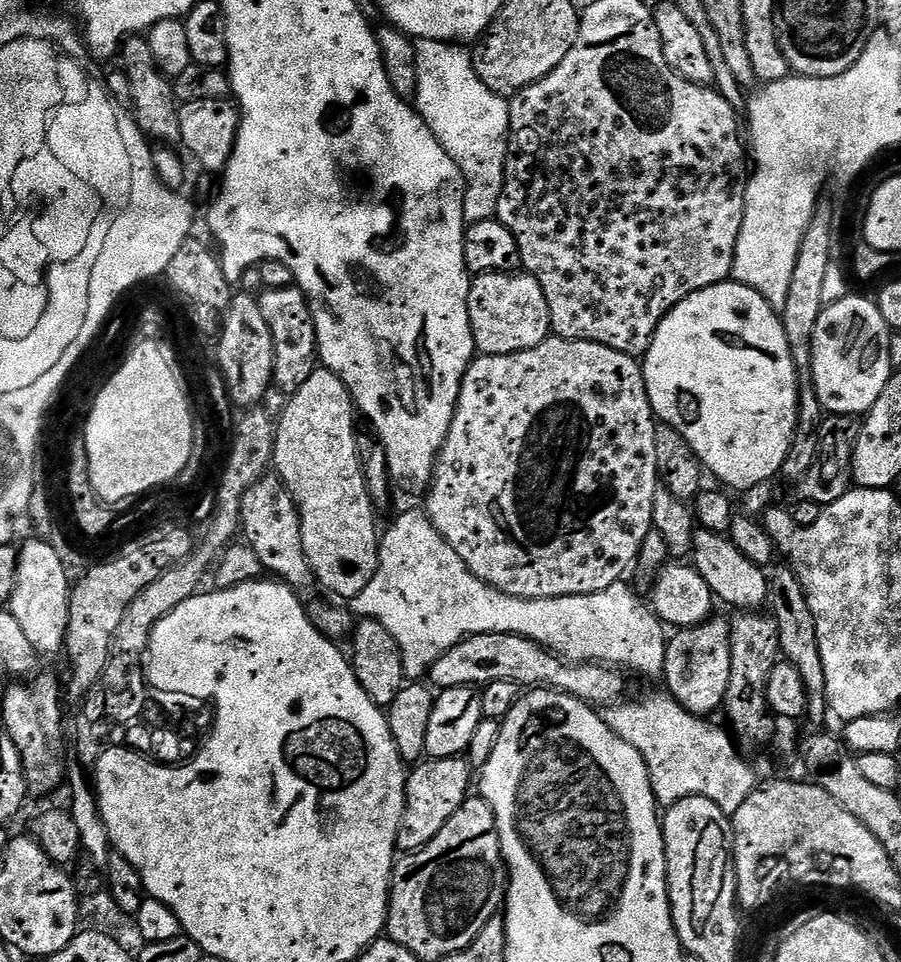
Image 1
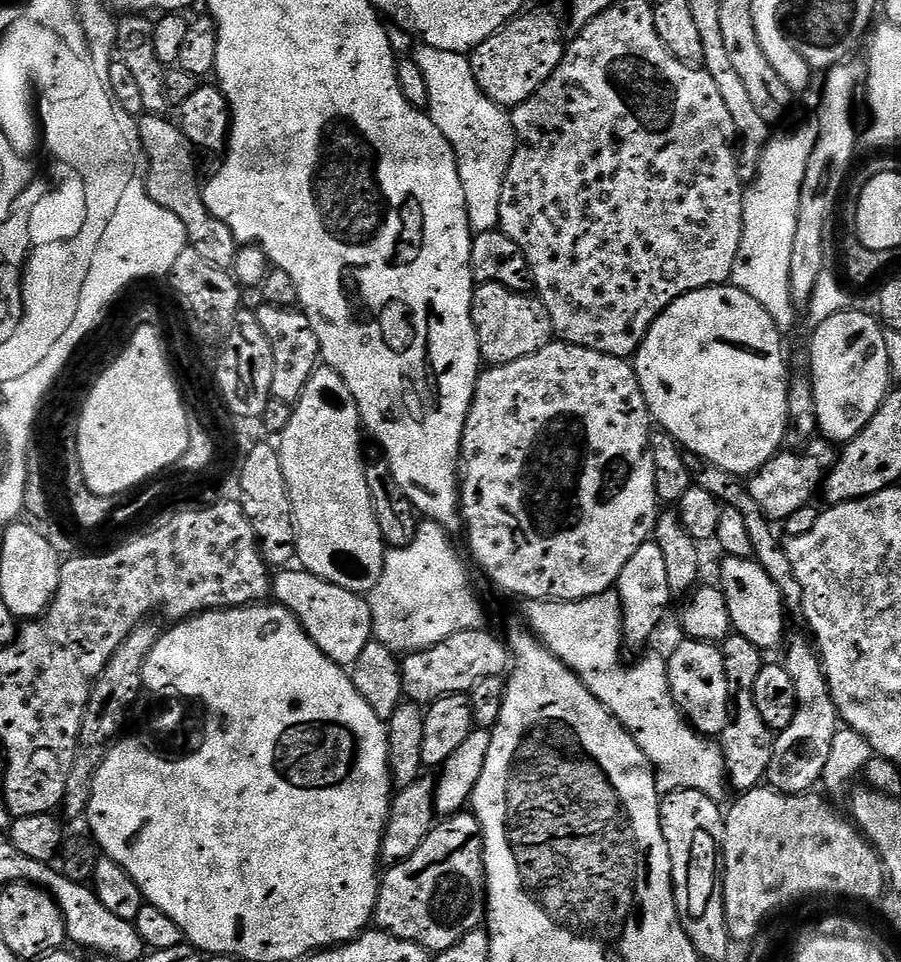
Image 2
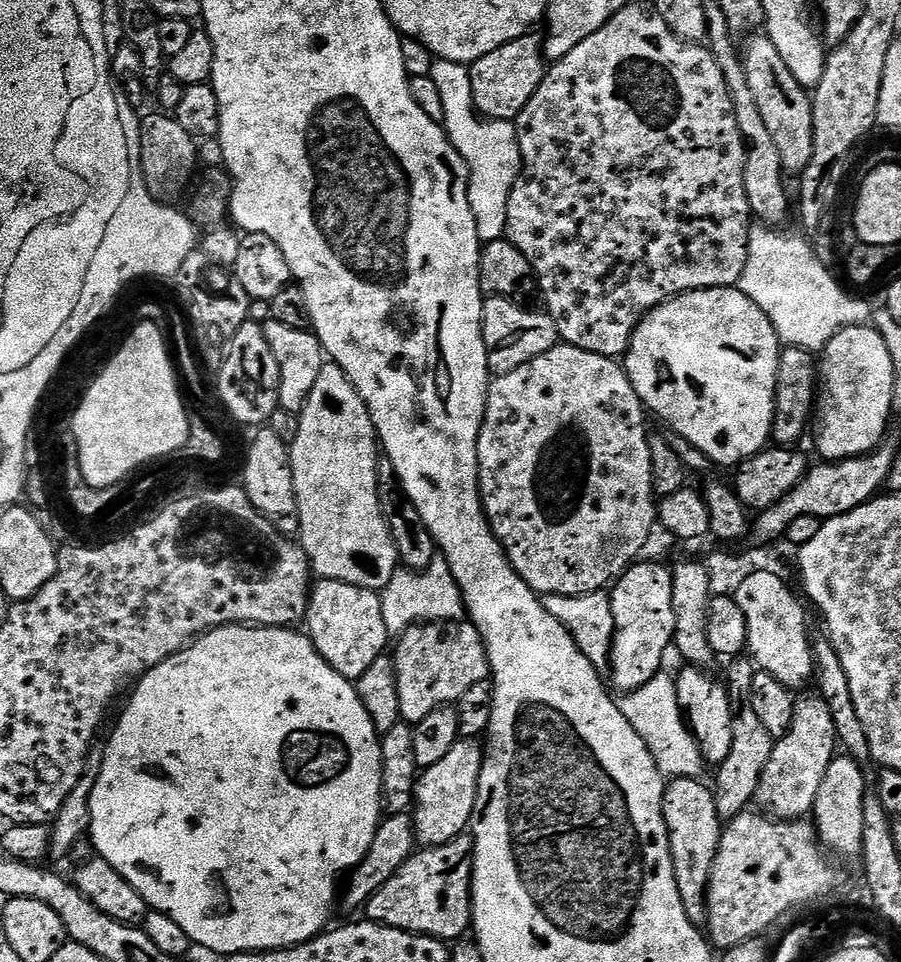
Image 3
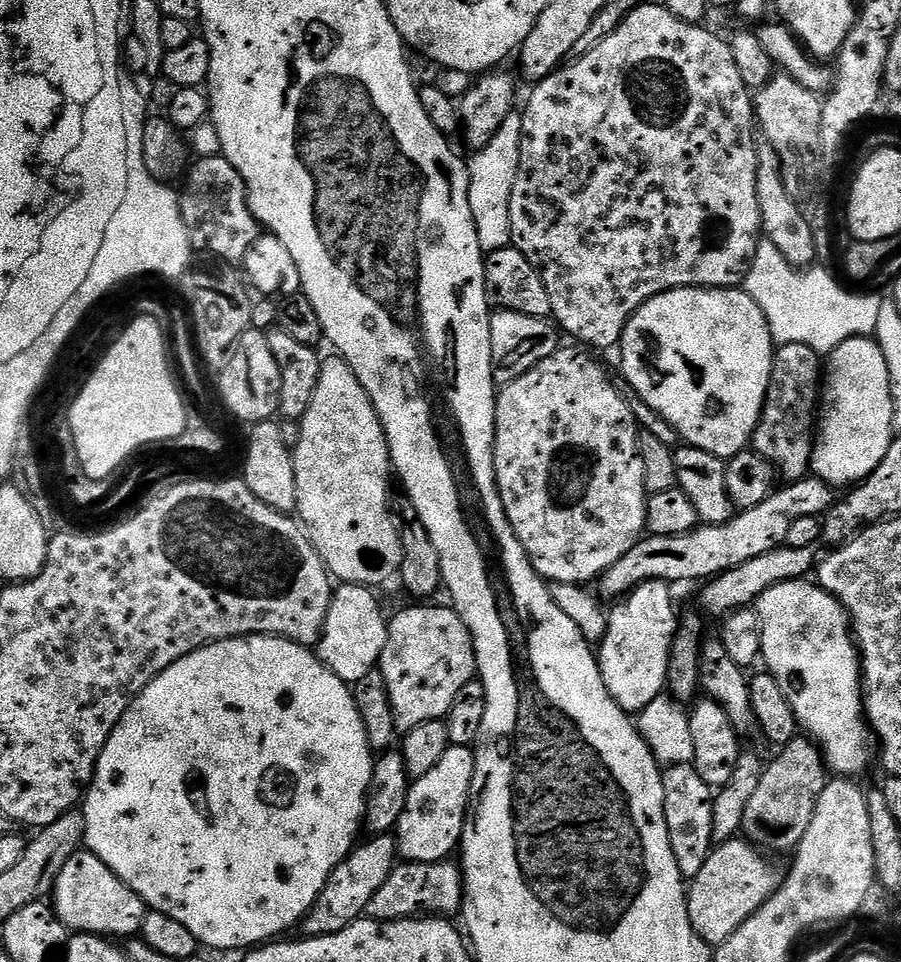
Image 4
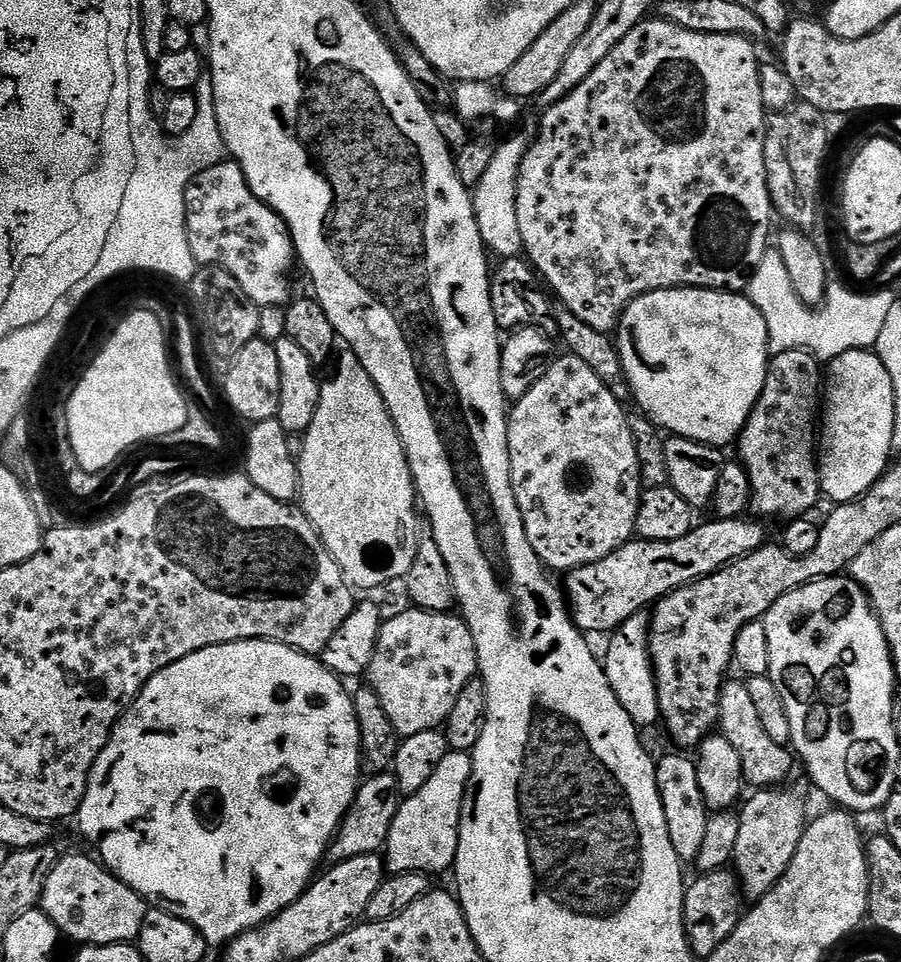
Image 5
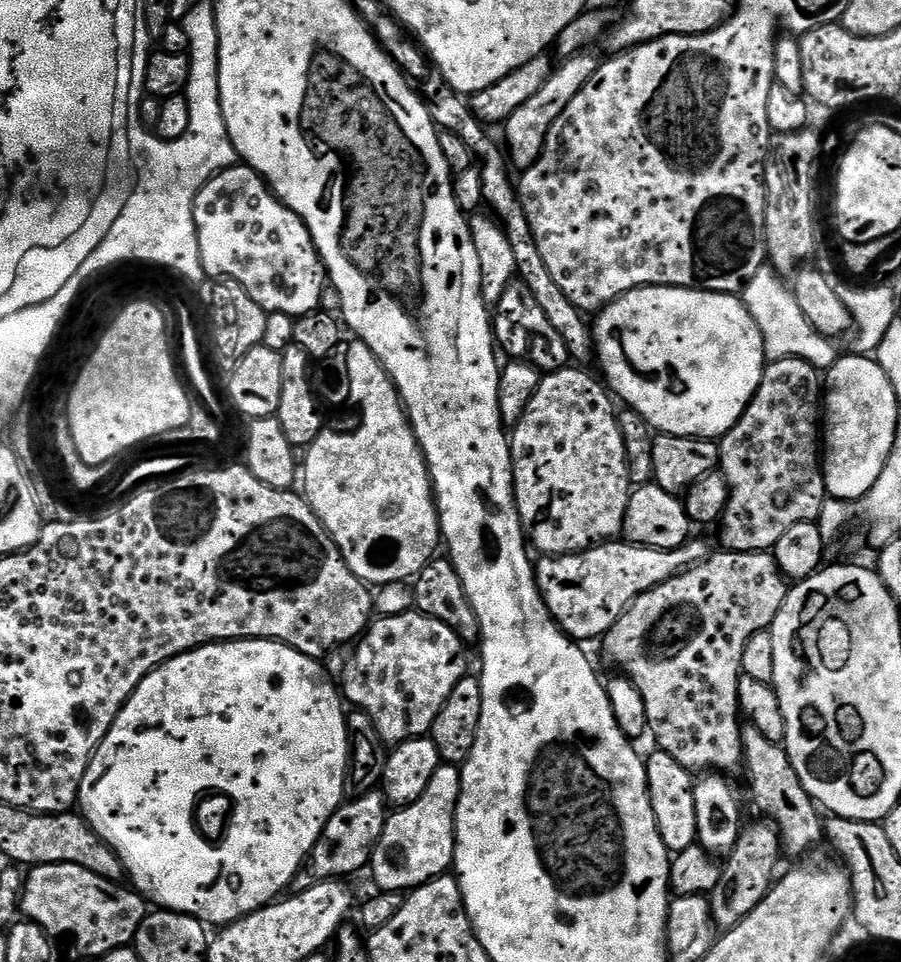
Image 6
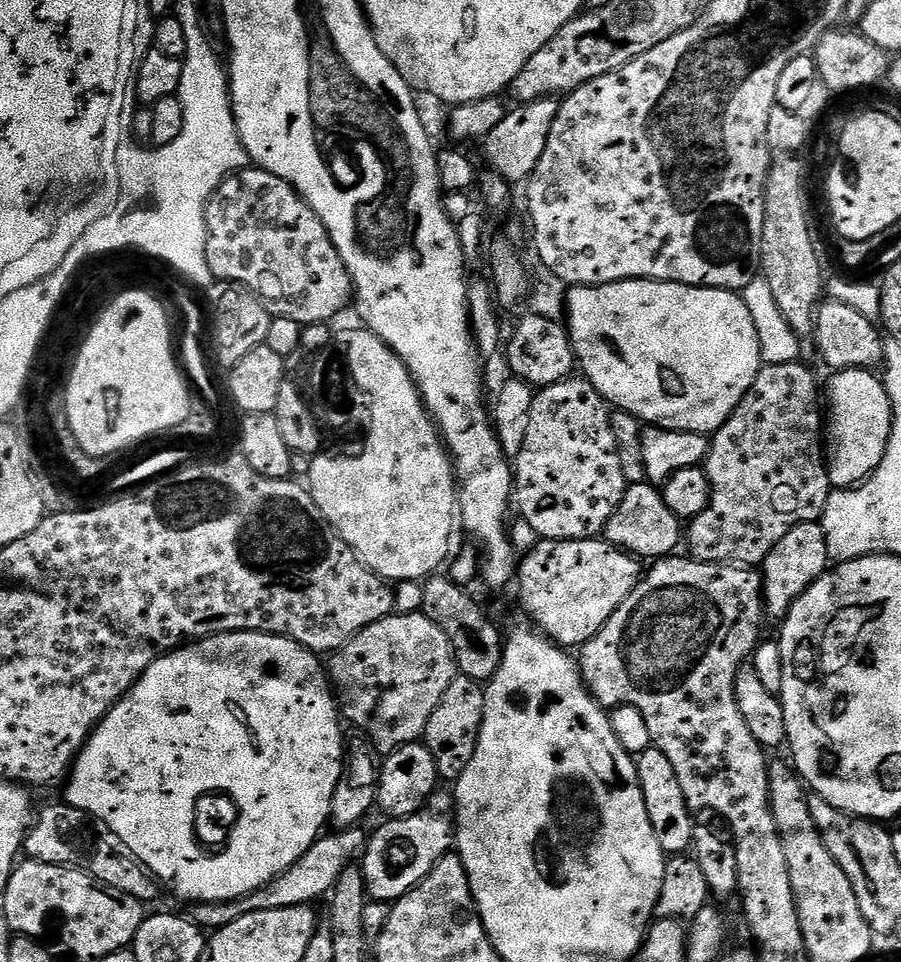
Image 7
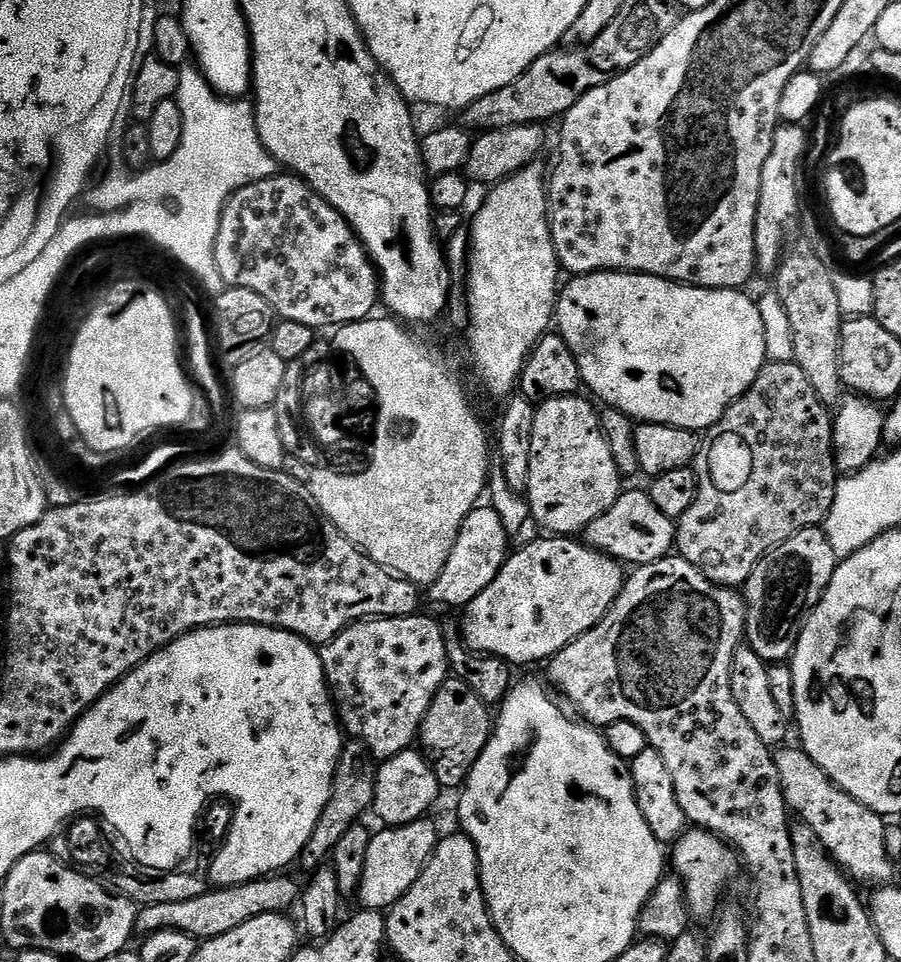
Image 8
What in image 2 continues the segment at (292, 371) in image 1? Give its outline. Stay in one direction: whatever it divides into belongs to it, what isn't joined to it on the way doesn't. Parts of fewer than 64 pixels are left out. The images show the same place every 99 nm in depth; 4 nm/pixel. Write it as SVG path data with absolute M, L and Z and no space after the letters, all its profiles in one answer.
M264 304L255 314L258 326L262 326L274 354L272 398L295 406L298 398L302 398L302 390L306 390L306 382L310 382L310 378L322 364L318 334L314 334L310 318L299 307L279 308L273 304Z

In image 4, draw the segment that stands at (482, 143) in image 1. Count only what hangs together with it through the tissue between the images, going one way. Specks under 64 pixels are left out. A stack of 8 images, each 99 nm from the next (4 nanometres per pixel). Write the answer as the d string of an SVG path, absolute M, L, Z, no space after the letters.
M514 110L502 122L502 130L490 142L490 146L473 151L467 161L470 178L470 214L474 214L474 226L478 230L478 242L484 253L502 250L512 243L510 230L510 194L514 194L514 182L520 165L522 142L522 115Z

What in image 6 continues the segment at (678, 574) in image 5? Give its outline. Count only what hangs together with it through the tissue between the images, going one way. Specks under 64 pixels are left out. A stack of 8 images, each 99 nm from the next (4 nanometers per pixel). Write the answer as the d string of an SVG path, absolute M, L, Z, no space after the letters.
M689 538L685 544L674 550L654 550L627 542L605 542L595 544L585 552L571 552L565 556L541 555L540 560L537 559L534 564L536 585L540 587L540 593L550 614L567 636L577 642L599 641L612 629L614 622L618 622L618 618L622 618L622 614L631 606L634 598L646 594L646 590L650 590L662 582L674 578L684 569L708 559L710 547L708 548L706 541L696 539Z

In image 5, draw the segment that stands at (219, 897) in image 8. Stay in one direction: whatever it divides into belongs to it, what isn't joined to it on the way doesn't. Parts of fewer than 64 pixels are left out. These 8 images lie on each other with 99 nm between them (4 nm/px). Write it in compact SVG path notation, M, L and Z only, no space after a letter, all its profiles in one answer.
M391 771L367 777L357 787L356 796L352 799L351 806L348 807L344 821L340 823L340 828L328 844L327 863L329 865L341 864L350 858L383 853L384 843L387 842L390 834L390 826L394 822L394 814L398 814L401 803L402 793Z

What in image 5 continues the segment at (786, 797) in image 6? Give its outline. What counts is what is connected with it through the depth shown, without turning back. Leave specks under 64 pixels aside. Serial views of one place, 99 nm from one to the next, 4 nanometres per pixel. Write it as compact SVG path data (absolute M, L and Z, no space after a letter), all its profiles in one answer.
M725 679L718 698L718 732L725 736L738 750L738 758L742 758L742 774L745 781L753 789L771 788L785 783L784 780L792 772L794 756L785 745L772 741L769 732L762 727L762 721L750 699L750 690L743 679Z

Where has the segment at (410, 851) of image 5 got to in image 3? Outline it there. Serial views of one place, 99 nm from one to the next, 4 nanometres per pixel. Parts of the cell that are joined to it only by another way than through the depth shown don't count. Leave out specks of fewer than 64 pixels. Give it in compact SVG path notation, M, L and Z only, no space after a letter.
M461 738L434 766L423 769L416 781L416 794L410 809L412 827L423 847L433 848L450 842L455 836L465 835L471 825L478 794L480 771L484 765L484 749L476 738Z

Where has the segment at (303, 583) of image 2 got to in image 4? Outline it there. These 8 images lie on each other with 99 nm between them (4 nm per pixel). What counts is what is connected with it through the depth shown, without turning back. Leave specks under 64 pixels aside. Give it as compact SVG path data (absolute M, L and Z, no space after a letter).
M339 585L334 591L323 634L316 653L327 668L341 681L355 684L372 672L380 661L388 637L387 617L367 585Z

